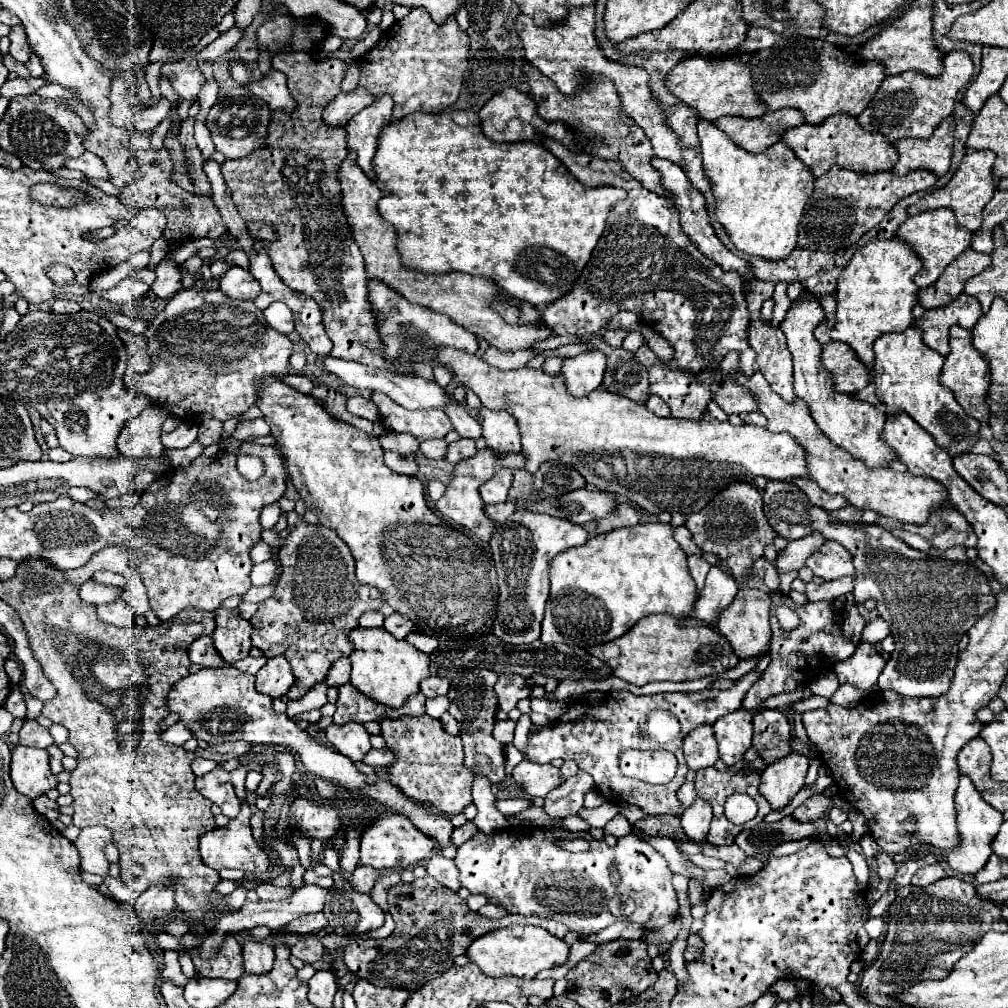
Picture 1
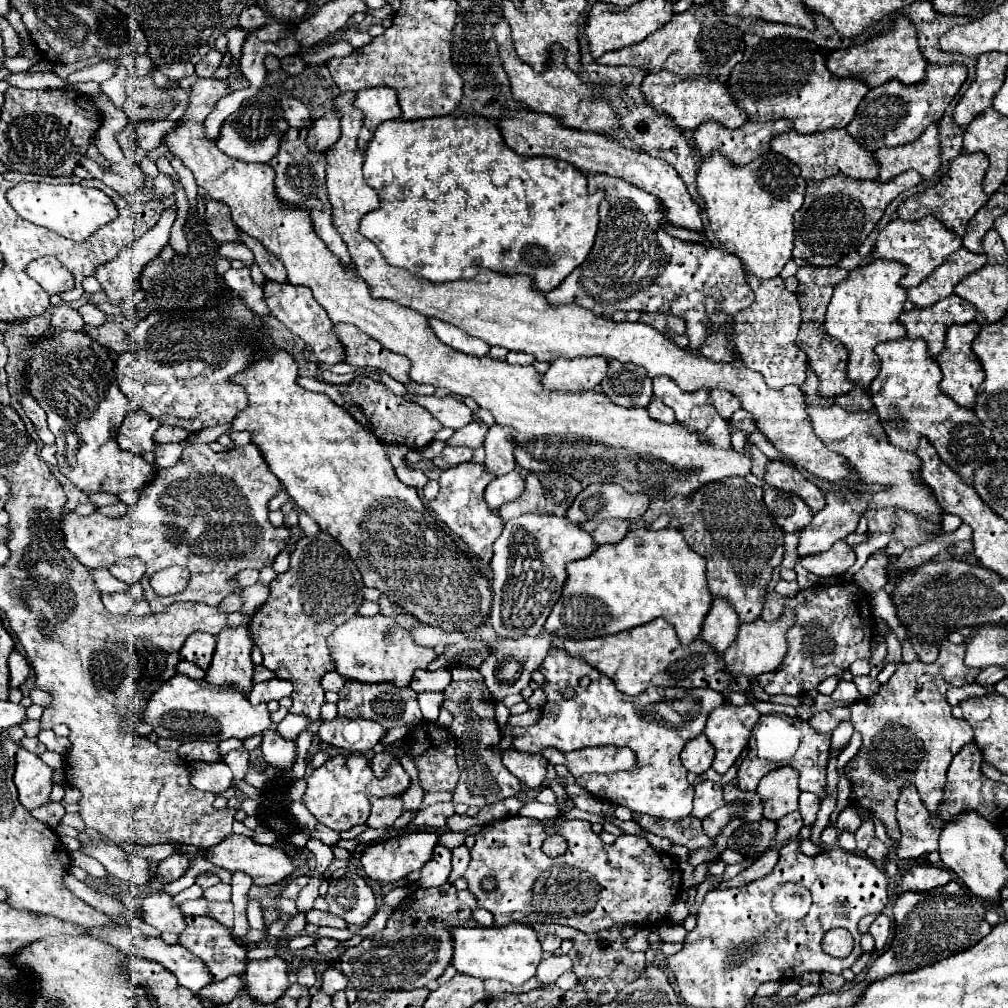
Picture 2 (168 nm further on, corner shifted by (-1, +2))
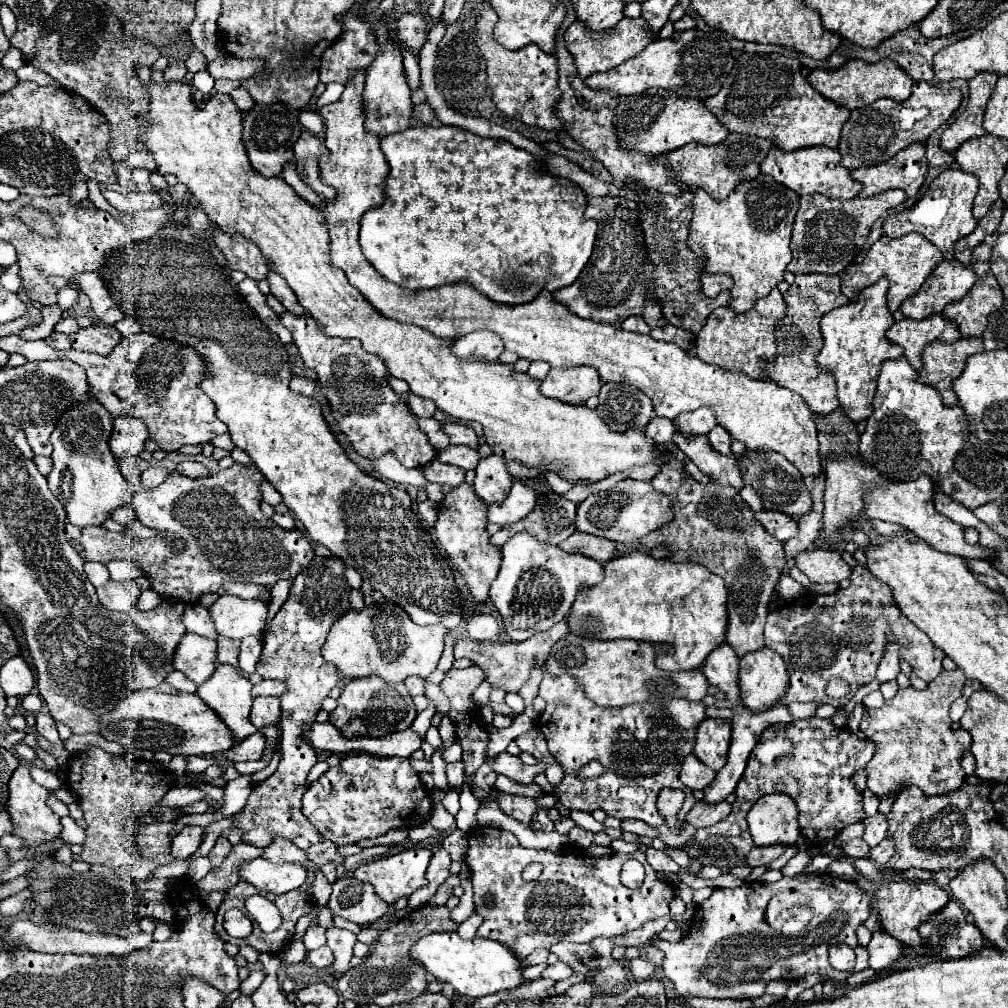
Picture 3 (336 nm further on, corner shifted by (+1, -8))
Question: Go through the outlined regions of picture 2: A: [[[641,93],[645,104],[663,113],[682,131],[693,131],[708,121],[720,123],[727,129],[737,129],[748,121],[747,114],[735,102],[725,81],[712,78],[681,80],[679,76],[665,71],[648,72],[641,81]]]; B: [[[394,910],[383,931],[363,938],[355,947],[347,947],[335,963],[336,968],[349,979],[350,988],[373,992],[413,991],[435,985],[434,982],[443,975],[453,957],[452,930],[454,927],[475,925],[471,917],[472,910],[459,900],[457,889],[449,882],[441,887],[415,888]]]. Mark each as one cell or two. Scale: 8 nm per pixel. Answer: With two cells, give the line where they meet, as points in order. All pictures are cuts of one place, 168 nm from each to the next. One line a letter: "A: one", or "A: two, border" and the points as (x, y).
A: one
B: one

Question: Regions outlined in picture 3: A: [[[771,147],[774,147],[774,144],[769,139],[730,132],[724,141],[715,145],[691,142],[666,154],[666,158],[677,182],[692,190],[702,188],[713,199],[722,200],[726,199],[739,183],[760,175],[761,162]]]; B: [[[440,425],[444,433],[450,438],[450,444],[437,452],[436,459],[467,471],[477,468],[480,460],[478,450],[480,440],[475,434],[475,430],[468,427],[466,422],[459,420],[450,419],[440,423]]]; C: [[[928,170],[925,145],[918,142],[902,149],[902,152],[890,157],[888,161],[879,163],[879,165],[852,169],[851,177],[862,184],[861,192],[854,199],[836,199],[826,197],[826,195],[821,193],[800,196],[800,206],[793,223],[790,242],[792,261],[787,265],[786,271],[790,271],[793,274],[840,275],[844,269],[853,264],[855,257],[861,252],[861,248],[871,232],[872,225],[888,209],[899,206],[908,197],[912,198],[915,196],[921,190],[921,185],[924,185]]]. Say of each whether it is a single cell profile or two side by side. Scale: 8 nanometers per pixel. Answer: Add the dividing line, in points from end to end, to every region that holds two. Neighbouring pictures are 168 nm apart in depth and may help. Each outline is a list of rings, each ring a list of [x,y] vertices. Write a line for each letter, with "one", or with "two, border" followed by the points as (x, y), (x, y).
A: one
B: two, border (449, 444), (466, 444), (477, 448)
C: two, border (858, 196), (868, 197), (878, 194), (883, 190), (900, 188), (907, 197)

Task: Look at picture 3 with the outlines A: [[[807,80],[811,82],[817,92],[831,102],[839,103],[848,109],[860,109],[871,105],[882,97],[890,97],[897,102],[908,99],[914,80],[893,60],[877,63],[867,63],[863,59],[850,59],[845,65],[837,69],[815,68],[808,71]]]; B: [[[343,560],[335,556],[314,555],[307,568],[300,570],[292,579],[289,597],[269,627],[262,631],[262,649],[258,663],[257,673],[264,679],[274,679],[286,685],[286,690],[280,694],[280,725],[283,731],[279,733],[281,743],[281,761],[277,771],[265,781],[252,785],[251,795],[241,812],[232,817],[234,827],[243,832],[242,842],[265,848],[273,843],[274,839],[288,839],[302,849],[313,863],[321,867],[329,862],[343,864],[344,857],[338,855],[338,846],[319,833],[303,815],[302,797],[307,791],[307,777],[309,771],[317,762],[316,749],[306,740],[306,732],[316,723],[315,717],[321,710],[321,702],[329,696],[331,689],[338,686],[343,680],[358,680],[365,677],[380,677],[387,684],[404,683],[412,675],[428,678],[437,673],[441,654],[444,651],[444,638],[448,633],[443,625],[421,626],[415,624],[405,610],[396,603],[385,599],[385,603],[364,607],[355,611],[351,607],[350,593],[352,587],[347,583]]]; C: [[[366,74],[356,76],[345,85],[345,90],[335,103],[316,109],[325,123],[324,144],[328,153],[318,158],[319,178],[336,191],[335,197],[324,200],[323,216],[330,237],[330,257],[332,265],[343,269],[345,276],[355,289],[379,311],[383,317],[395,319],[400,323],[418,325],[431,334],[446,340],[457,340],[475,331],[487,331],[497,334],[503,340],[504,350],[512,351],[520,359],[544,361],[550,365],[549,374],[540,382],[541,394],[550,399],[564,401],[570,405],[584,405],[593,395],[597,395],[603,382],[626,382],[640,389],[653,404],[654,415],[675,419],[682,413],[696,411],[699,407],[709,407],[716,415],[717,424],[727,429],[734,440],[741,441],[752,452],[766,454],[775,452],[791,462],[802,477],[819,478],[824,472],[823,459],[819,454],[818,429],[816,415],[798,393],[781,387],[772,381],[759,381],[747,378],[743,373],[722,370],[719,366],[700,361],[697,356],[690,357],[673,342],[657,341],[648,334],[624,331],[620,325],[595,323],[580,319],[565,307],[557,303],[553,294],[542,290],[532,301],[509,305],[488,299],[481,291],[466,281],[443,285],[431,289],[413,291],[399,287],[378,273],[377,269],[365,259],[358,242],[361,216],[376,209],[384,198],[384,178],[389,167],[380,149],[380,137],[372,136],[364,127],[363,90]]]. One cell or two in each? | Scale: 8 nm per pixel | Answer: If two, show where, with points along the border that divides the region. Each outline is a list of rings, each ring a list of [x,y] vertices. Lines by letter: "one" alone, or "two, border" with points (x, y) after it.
A: one
B: two, border (352, 608), (345, 612), (330, 627), (319, 651), (322, 658), (329, 662), (340, 675)
C: two, border (551, 368), (589, 365), (598, 372), (602, 382)

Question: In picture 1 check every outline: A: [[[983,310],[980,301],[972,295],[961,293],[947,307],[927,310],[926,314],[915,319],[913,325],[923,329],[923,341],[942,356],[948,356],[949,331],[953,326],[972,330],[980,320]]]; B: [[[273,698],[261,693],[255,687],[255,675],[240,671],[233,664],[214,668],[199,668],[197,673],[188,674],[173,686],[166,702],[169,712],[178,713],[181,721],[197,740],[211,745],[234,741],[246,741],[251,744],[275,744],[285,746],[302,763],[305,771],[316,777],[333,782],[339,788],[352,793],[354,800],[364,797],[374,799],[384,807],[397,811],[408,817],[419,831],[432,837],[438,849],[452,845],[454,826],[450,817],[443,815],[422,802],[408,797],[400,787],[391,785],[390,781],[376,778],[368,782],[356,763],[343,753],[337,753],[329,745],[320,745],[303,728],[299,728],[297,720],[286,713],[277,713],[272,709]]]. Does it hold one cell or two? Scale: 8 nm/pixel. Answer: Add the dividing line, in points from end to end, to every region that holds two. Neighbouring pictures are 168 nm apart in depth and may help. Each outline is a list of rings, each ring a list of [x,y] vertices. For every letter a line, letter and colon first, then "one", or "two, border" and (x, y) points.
A: one
B: one

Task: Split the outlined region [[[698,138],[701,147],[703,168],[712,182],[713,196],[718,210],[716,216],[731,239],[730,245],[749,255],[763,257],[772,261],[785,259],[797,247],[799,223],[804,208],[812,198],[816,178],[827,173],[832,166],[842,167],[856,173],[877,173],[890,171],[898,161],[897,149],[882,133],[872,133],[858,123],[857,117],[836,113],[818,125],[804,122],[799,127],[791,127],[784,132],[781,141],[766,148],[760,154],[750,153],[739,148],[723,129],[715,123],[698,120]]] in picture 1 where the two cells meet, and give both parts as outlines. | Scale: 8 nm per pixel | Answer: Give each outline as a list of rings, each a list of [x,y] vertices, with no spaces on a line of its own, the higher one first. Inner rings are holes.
[[[836,113],[818,125],[804,122],[799,127],[791,127],[784,132],[782,139],[793,153],[812,171],[812,176],[818,178],[827,173],[832,166],[842,167],[856,173],[877,173],[890,171],[898,161],[897,149],[882,133],[872,133],[858,123],[857,117]]]
[[[698,120],[697,131],[703,168],[716,197],[716,216],[731,239],[730,245],[772,261],[788,257],[797,247],[799,223],[816,182],[810,168],[783,141],[754,154],[739,148],[711,121]]]

